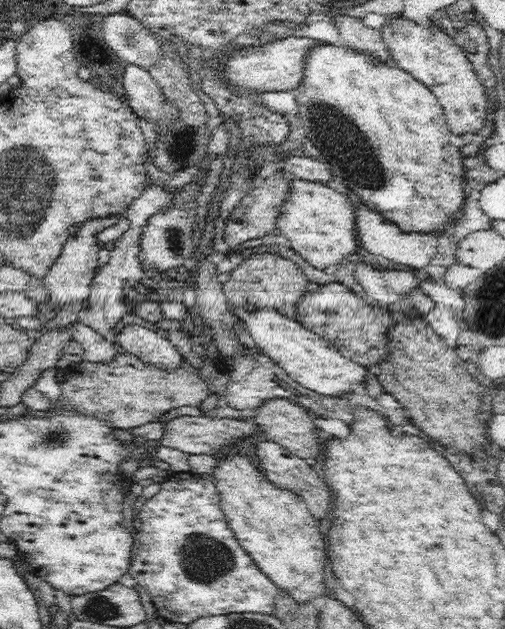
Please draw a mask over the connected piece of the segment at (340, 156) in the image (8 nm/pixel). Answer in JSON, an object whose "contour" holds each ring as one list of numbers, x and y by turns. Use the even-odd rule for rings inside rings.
{"contour":[[319,41,307,57,307,64,304,66,304,78,298,84,296,101,298,104,298,112,302,118,302,128,304,128,304,136,310,138,321,154,324,162,330,164,330,174,332,176,343,176,351,195,358,196,366,206,376,208,382,216,386,216,390,223,396,224,402,232,432,232,434,234,442,233,448,225,450,225,459,213,463,210,466,200,464,193,464,164,462,164,462,154,460,150,450,144,450,130,446,126,446,117,443,113,443,106,435,97,435,94,423,83,405,70,398,66,390,66,382,63,378,59,349,50,345,46,338,44,322,43]]}

